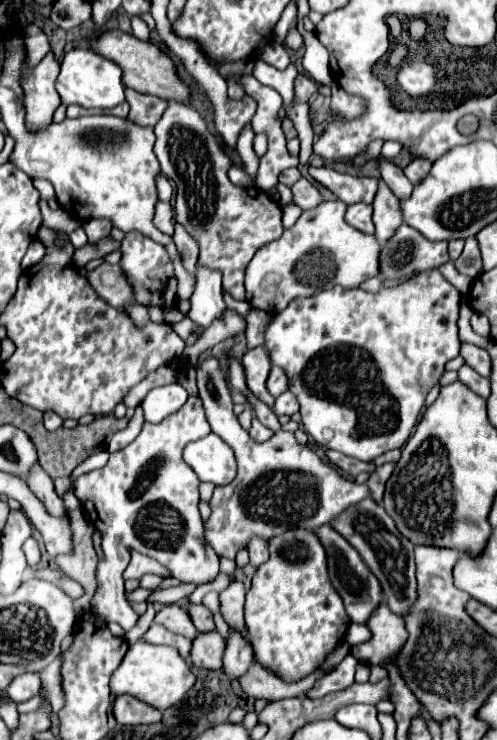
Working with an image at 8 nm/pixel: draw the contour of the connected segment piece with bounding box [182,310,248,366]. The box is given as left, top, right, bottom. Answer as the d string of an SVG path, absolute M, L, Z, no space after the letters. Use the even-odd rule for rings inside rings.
M226 310L216 322L212 322L212 326L208 326L204 330L204 334L196 340L196 344L192 344L184 350L184 354L182 354L184 360L194 366L204 350L212 348L214 344L218 344L222 340L228 340L228 338L234 338L234 336L242 334L246 330L246 326L248 326L246 320L238 312Z

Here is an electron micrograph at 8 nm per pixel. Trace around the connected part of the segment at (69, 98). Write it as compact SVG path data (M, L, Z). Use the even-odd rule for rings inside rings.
M70 50L66 52L60 74L56 80L56 90L62 98L62 104L78 104L84 108L114 108L122 104L124 98L124 80L118 64L112 64L108 58L92 52L92 50Z

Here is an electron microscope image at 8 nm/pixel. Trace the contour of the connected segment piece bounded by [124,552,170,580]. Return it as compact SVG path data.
M134 552L132 560L130 560L130 566L124 570L124 580L128 580L128 578L140 578L140 576L144 576L144 574L148 574L148 572L158 574L158 576L162 576L162 578L170 578L170 572L168 572L162 564L154 562L154 560L148 558L148 556L142 556L142 554Z

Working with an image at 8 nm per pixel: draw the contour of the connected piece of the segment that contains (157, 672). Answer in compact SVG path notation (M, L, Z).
M144 640L132 644L110 678L110 690L114 694L132 694L158 710L166 710L184 700L186 692L196 684L196 678L188 666L188 662L180 656L180 652L172 646L154 646Z

